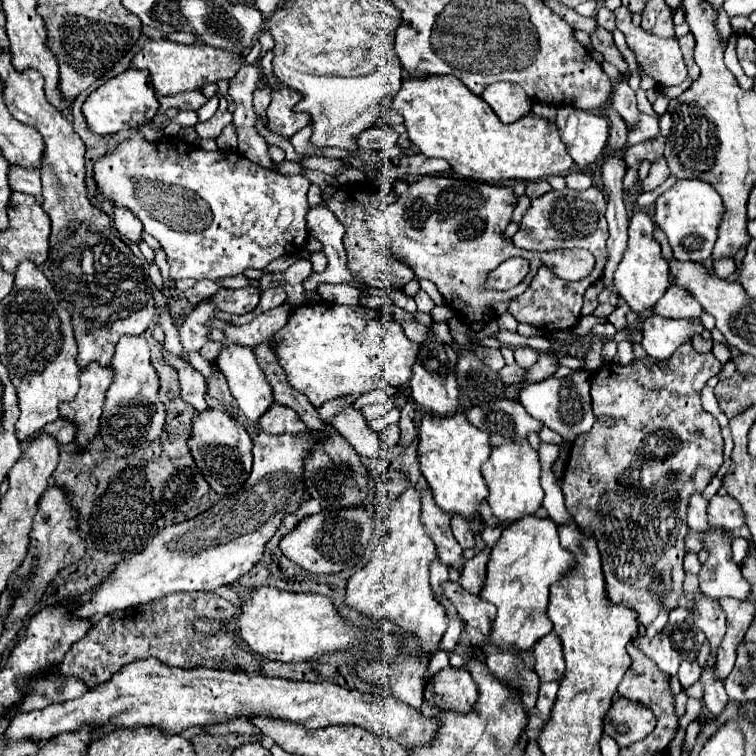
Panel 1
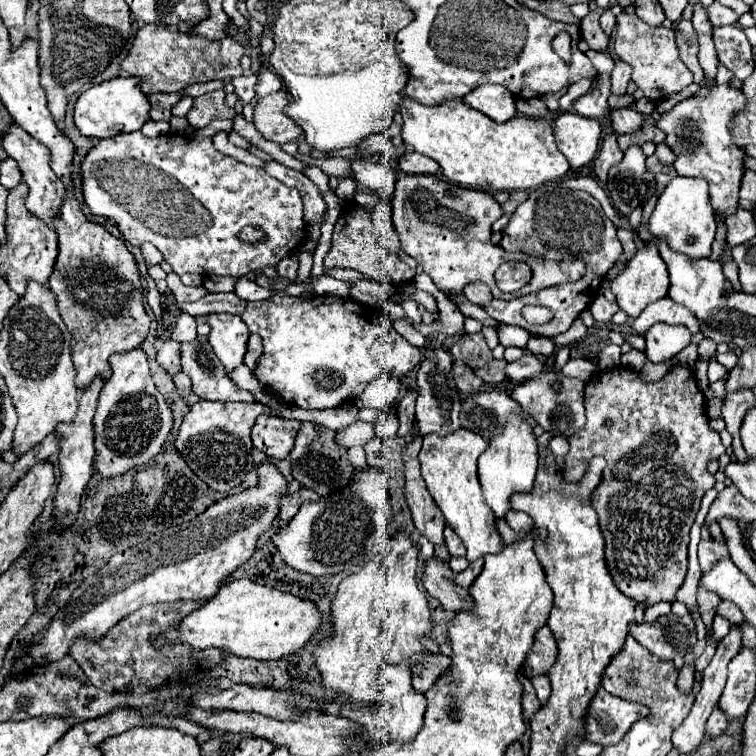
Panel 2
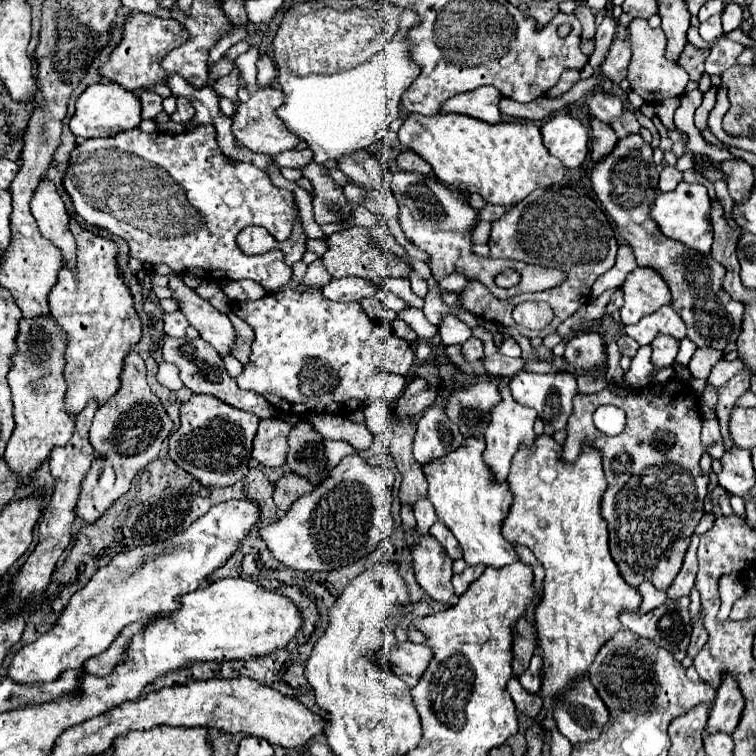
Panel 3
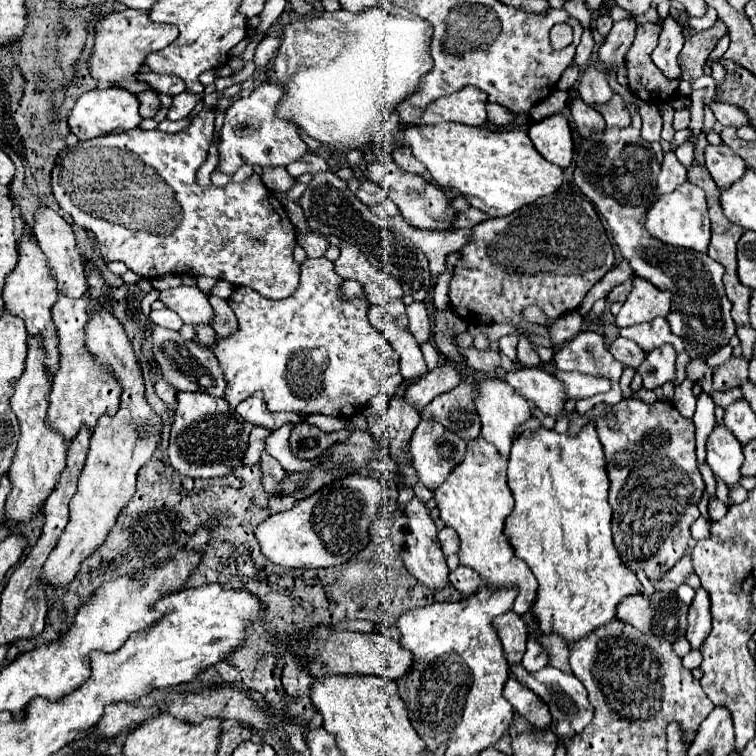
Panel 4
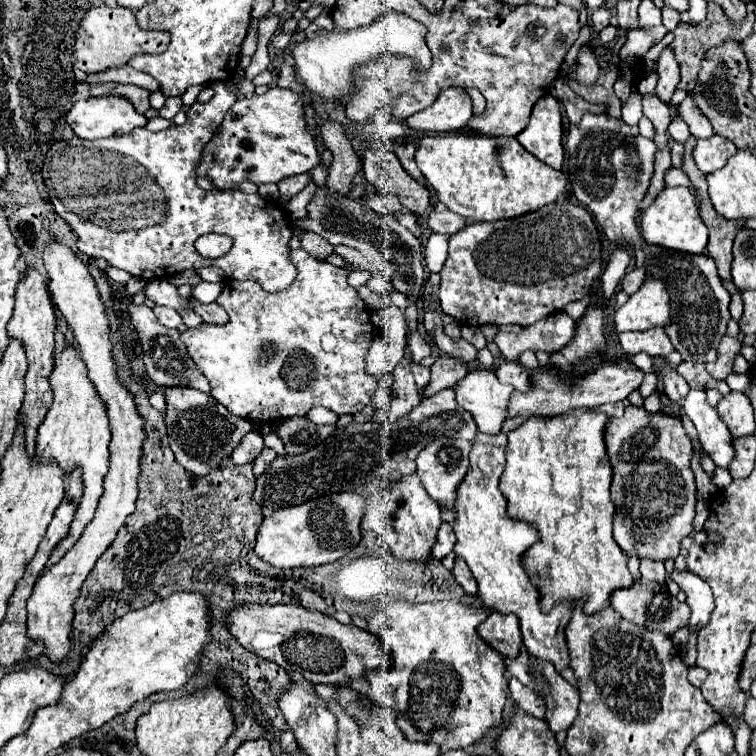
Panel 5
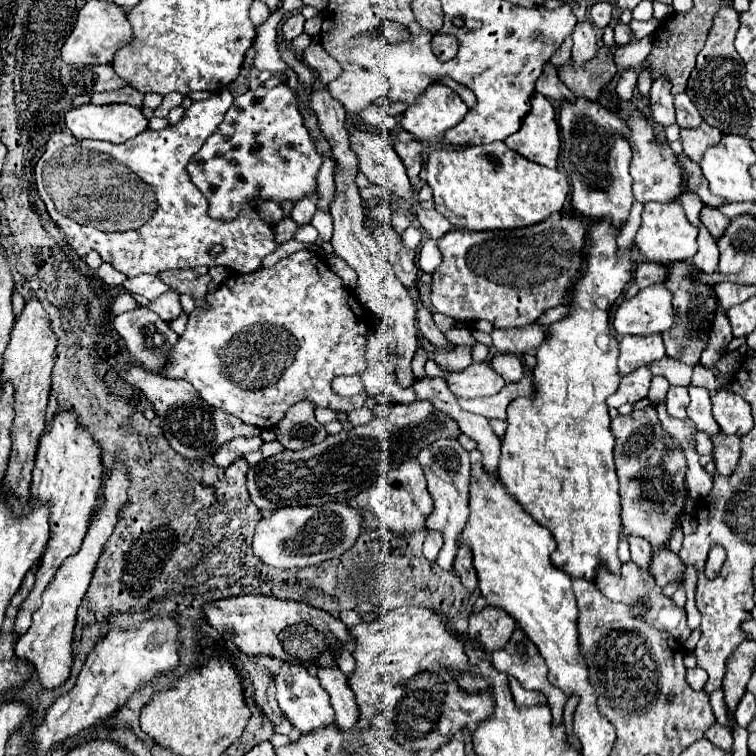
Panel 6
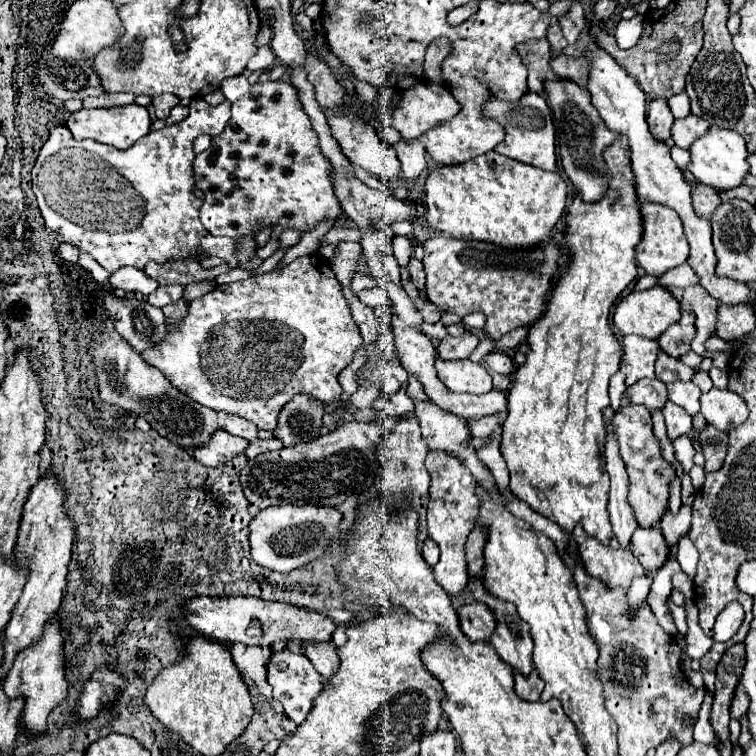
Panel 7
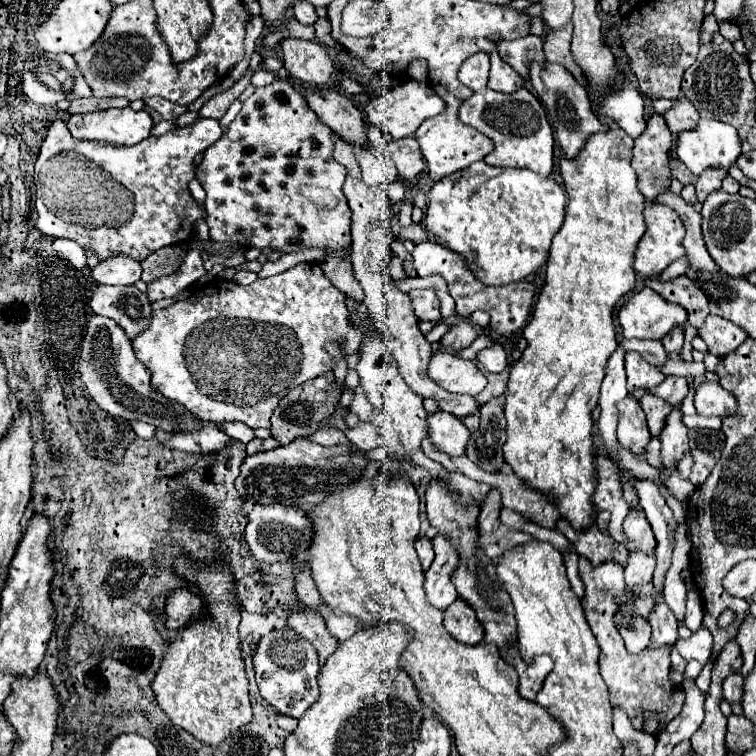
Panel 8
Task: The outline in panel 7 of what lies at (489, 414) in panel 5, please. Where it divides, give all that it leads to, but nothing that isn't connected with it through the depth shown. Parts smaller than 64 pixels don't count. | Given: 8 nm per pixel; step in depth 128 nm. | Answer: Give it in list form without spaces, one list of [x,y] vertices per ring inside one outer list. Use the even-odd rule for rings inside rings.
[[[436,360],[438,378],[452,392],[484,394],[492,390],[492,376],[482,364],[472,360]]]

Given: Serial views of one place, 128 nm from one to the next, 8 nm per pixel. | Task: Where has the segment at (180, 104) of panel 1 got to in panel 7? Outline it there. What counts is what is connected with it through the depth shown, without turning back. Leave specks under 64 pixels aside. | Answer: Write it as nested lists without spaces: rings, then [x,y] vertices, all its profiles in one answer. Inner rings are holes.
[[[104,92],[102,96],[82,100],[84,108],[110,108],[110,106],[126,106],[126,104],[134,104],[134,94],[130,94],[130,92],[128,94]]]

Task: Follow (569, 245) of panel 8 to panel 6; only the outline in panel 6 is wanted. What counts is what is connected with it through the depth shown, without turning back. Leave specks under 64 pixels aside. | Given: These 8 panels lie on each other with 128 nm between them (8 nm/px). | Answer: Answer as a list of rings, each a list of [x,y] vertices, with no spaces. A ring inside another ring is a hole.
[[[608,216],[592,220],[588,228],[590,252],[588,264],[574,288],[570,290],[570,312],[546,326],[546,338],[538,346],[536,366],[532,368],[534,392],[524,398],[516,398],[508,406],[508,428],[502,440],[500,454],[500,480],[506,486],[508,494],[514,496],[520,506],[546,526],[554,540],[556,550],[552,552],[552,562],[556,568],[564,570],[572,578],[592,580],[596,570],[604,564],[610,572],[620,572],[620,560],[616,556],[620,540],[620,496],[618,496],[618,478],[614,472],[614,436],[610,432],[610,416],[606,398],[616,392],[620,384],[620,374],[616,368],[618,360],[618,340],[610,332],[608,310],[614,306],[626,284],[632,280],[632,256],[630,250],[618,252],[616,238],[620,228],[612,226]]]

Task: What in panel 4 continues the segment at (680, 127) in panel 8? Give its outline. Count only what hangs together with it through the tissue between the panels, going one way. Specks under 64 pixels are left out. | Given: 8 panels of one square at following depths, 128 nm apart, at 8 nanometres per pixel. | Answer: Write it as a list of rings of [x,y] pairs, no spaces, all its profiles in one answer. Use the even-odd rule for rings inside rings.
[[[708,144],[704,148],[704,162],[710,176],[720,188],[728,188],[728,184],[734,184],[746,172],[744,160],[724,144],[720,146]]]

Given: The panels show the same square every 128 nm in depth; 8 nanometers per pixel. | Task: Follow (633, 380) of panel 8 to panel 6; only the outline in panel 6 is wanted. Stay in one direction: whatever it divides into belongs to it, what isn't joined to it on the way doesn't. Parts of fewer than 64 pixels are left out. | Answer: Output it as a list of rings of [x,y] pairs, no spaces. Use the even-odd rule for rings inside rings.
[[[624,336],[620,342],[620,358],[618,370],[620,374],[630,374],[640,366],[648,366],[660,358],[664,358],[664,342],[662,336]]]

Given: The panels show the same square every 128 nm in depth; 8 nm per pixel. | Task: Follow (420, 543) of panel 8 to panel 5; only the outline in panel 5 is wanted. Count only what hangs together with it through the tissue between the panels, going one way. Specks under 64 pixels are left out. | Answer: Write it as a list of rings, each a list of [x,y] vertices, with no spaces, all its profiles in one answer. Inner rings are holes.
[[[442,522],[440,524],[440,530],[436,534],[436,544],[432,546],[432,556],[436,560],[442,560],[448,552],[452,552],[454,544],[456,544],[456,536],[454,536],[452,526],[448,522]]]

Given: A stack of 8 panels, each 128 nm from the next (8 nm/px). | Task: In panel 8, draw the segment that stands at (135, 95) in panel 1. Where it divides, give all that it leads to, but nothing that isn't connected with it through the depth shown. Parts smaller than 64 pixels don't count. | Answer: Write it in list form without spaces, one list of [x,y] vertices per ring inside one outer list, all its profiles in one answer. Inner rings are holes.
[[[100,110],[92,114],[74,114],[68,120],[68,128],[74,138],[100,140],[116,146],[134,146],[150,136],[154,122],[144,110]]]

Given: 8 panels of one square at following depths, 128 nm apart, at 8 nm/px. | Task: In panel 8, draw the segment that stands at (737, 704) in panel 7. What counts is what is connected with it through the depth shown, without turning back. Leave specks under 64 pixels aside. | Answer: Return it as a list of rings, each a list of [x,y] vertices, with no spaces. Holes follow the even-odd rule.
[[[734,672],[734,674],[730,674],[730,676],[724,678],[724,682],[722,682],[724,700],[728,700],[728,702],[740,702],[740,694],[742,694],[740,684],[742,684],[742,680],[744,678],[742,678],[740,672]]]

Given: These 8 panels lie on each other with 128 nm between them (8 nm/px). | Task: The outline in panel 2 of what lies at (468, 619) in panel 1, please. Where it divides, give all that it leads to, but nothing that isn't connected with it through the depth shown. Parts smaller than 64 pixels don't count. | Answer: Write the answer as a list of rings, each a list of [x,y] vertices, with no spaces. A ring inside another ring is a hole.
[[[432,556],[424,564],[422,584],[430,596],[440,600],[442,608],[448,614],[456,614],[458,610],[472,608],[472,598],[466,594],[464,588],[456,586],[454,572],[446,562],[442,562],[438,556]]]

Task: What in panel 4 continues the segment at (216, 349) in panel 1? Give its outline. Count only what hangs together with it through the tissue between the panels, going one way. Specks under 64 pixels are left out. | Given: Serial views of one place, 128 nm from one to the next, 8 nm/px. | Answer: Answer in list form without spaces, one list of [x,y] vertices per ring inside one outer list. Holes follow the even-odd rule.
[[[160,326],[152,328],[152,340],[154,340],[152,346],[154,362],[158,364],[162,378],[170,386],[182,392],[206,392],[210,396],[224,396],[224,378],[220,376],[220,364],[216,356],[212,356],[212,350],[192,340],[184,340],[180,332],[172,332]],[[260,394],[250,396],[248,400],[244,400],[244,404],[240,404],[236,410],[250,424],[262,426],[262,428],[268,428],[268,430],[278,430],[282,424],[288,424],[288,422],[304,422],[306,420],[306,416],[300,416],[296,412],[288,412],[288,414],[268,412],[264,408],[264,400],[262,400]]]

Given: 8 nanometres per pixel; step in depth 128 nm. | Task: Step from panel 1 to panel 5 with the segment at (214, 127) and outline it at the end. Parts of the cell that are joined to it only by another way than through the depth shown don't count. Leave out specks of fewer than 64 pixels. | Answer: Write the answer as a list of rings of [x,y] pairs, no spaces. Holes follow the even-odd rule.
[[[176,96],[176,98],[166,98],[166,104],[158,110],[158,114],[166,120],[172,120],[180,110],[182,110],[182,98]]]

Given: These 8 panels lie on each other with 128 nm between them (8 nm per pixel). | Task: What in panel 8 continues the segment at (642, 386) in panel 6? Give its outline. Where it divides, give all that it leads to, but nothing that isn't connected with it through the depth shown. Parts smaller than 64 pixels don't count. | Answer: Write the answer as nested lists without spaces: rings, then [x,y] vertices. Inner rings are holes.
[[[646,394],[646,396],[640,400],[640,406],[642,406],[642,410],[646,412],[650,434],[652,434],[654,438],[658,438],[660,432],[662,432],[662,428],[666,426],[666,418],[668,418],[668,414],[674,410],[674,406],[668,404],[666,400],[660,400],[658,396],[652,396],[652,394]]]

